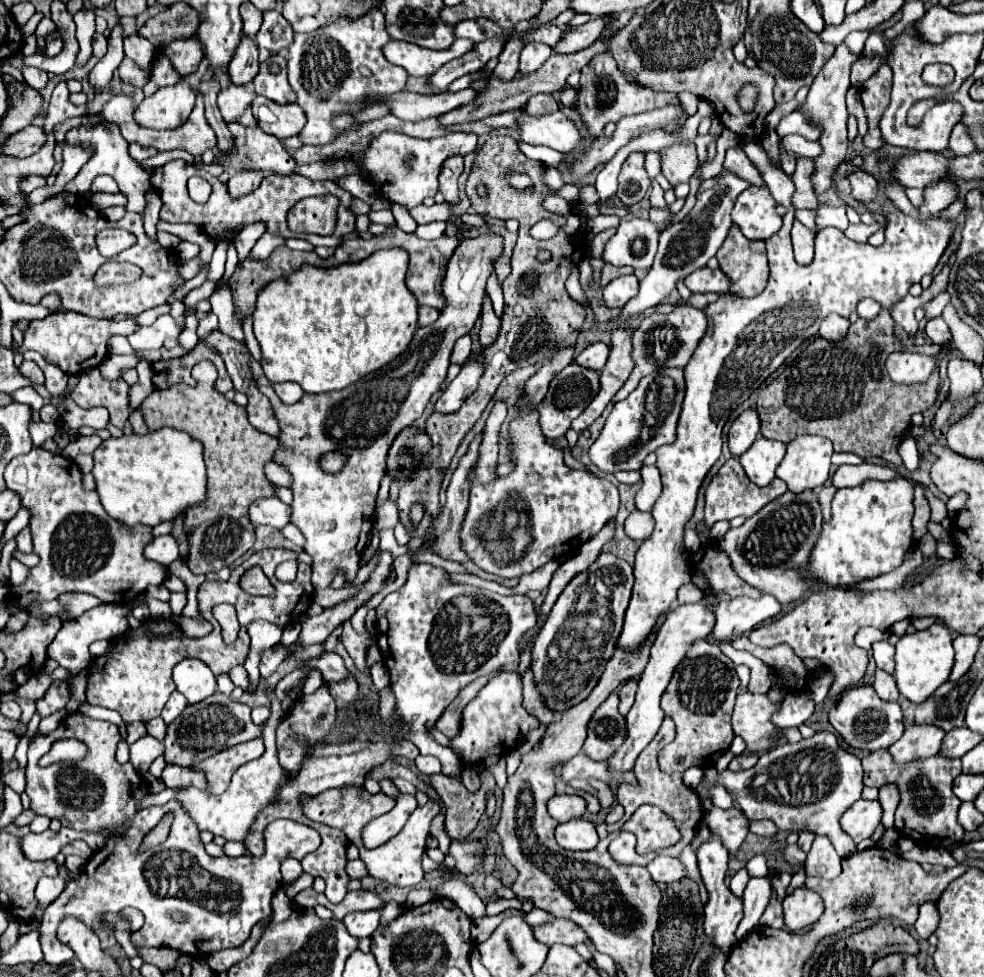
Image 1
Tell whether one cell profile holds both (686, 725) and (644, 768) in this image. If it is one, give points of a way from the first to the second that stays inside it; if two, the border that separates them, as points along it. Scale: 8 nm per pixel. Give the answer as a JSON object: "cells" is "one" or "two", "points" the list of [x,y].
{"cells":"two","points":[[667,717],[673,720],[677,730],[675,739],[672,739],[672,742],[667,744],[658,753],[659,768],[667,774]]}

